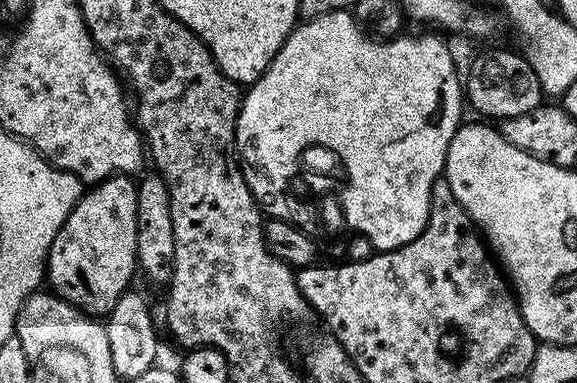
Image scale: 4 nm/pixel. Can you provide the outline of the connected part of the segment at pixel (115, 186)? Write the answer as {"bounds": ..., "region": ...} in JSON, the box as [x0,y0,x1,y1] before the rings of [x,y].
{"bounds":[46,174,138,316],"region":[[[115,174],[114,177],[91,185],[79,198],[74,211],[64,220],[64,228],[56,232],[56,240],[52,240],[50,254],[46,257],[46,278],[49,289],[78,307],[86,316],[106,316],[112,308],[116,308],[116,300],[131,289],[130,281],[138,270],[136,256],[136,192],[138,187],[133,177]]]}

